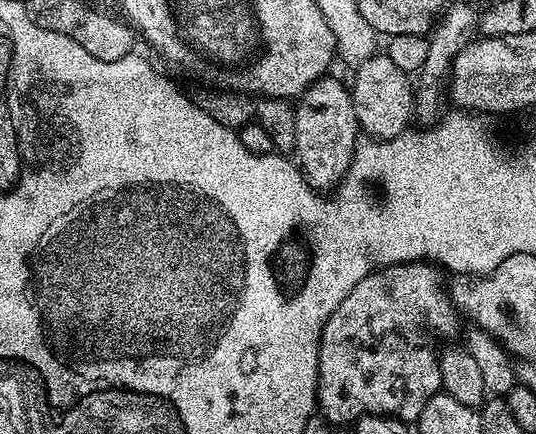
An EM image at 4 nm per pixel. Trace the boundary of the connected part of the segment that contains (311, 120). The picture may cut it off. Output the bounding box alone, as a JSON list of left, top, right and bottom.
[294,75,360,190]

